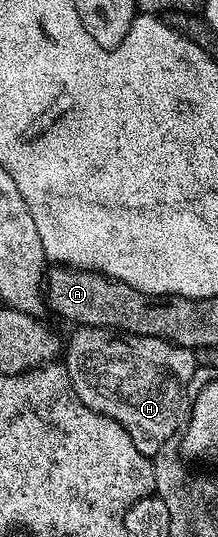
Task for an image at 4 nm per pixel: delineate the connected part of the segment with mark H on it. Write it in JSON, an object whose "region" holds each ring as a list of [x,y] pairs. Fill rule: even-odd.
{"region":[[[82,325],[72,330],[75,331],[72,332],[71,339],[68,342],[66,339],[65,342],[65,365],[67,375],[71,377],[71,387],[86,406],[117,420],[117,424],[121,424],[121,428],[129,432],[129,440],[137,444],[137,452],[141,452],[146,458],[154,459],[157,451],[172,441],[180,429],[179,413],[182,410],[184,413],[185,410],[183,397],[187,394],[187,385],[194,380],[197,372],[195,351],[186,350],[185,347],[178,346],[176,342],[169,342],[166,338],[124,333],[122,330]]]}

